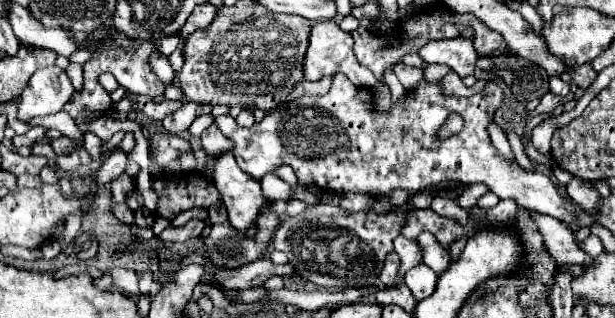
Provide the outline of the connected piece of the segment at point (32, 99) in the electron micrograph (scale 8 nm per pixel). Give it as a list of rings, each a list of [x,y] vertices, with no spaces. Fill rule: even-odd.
[[[53,65],[35,71],[19,99],[17,107],[19,121],[31,121],[33,117],[59,113],[63,105],[71,99],[73,91],[75,89],[67,73],[61,71],[59,67]]]

